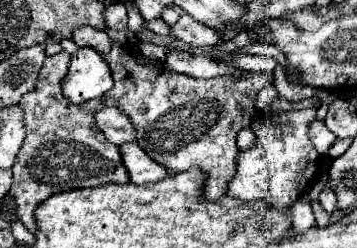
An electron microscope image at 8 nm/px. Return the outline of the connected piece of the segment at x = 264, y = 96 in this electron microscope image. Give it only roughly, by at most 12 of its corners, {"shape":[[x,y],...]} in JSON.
{"shape":[[267,84],[255,100],[257,110],[265,110],[279,95]]}

